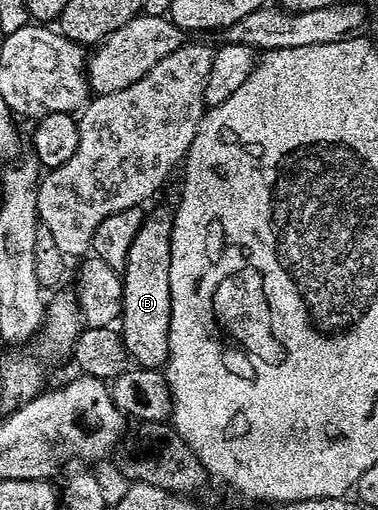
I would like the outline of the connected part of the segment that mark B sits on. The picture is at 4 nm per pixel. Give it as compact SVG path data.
M157 208L142 219L122 269L123 302L119 317L121 341L130 359L143 368L160 369L168 363L171 318L171 234L173 212Z

